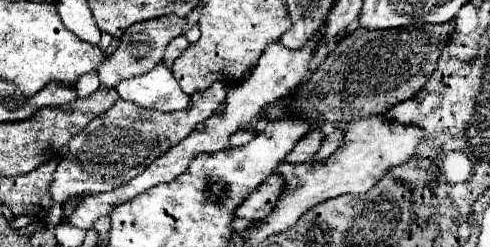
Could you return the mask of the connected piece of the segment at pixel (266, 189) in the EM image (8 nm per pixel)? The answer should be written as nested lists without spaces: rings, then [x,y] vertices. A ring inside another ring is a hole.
[[[272,174],[268,180],[264,180],[264,184],[260,184],[260,188],[256,188],[240,204],[240,208],[234,214],[246,216],[250,220],[264,220],[264,216],[268,216],[268,212],[272,212],[272,208],[276,206],[276,200],[282,196],[282,190],[284,190],[284,176]]]

